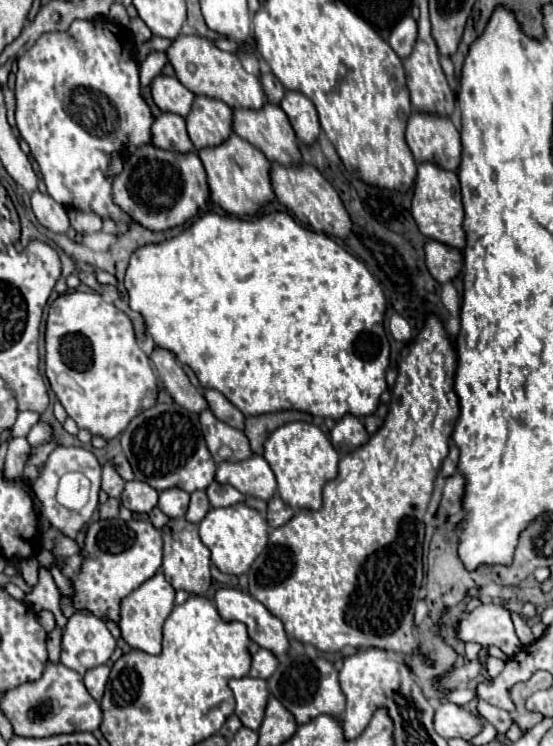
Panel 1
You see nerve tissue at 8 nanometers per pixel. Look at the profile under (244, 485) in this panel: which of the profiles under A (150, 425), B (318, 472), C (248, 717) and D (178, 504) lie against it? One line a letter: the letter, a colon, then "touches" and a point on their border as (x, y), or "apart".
A: touches (215, 472)
B: touches (272, 471)
C: apart
D: apart

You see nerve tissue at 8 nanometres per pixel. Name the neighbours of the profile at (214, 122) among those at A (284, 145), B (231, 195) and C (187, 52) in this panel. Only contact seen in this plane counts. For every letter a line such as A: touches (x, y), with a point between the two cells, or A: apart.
A: touches (233, 121)
B: touches (218, 144)
C: touches (216, 99)

